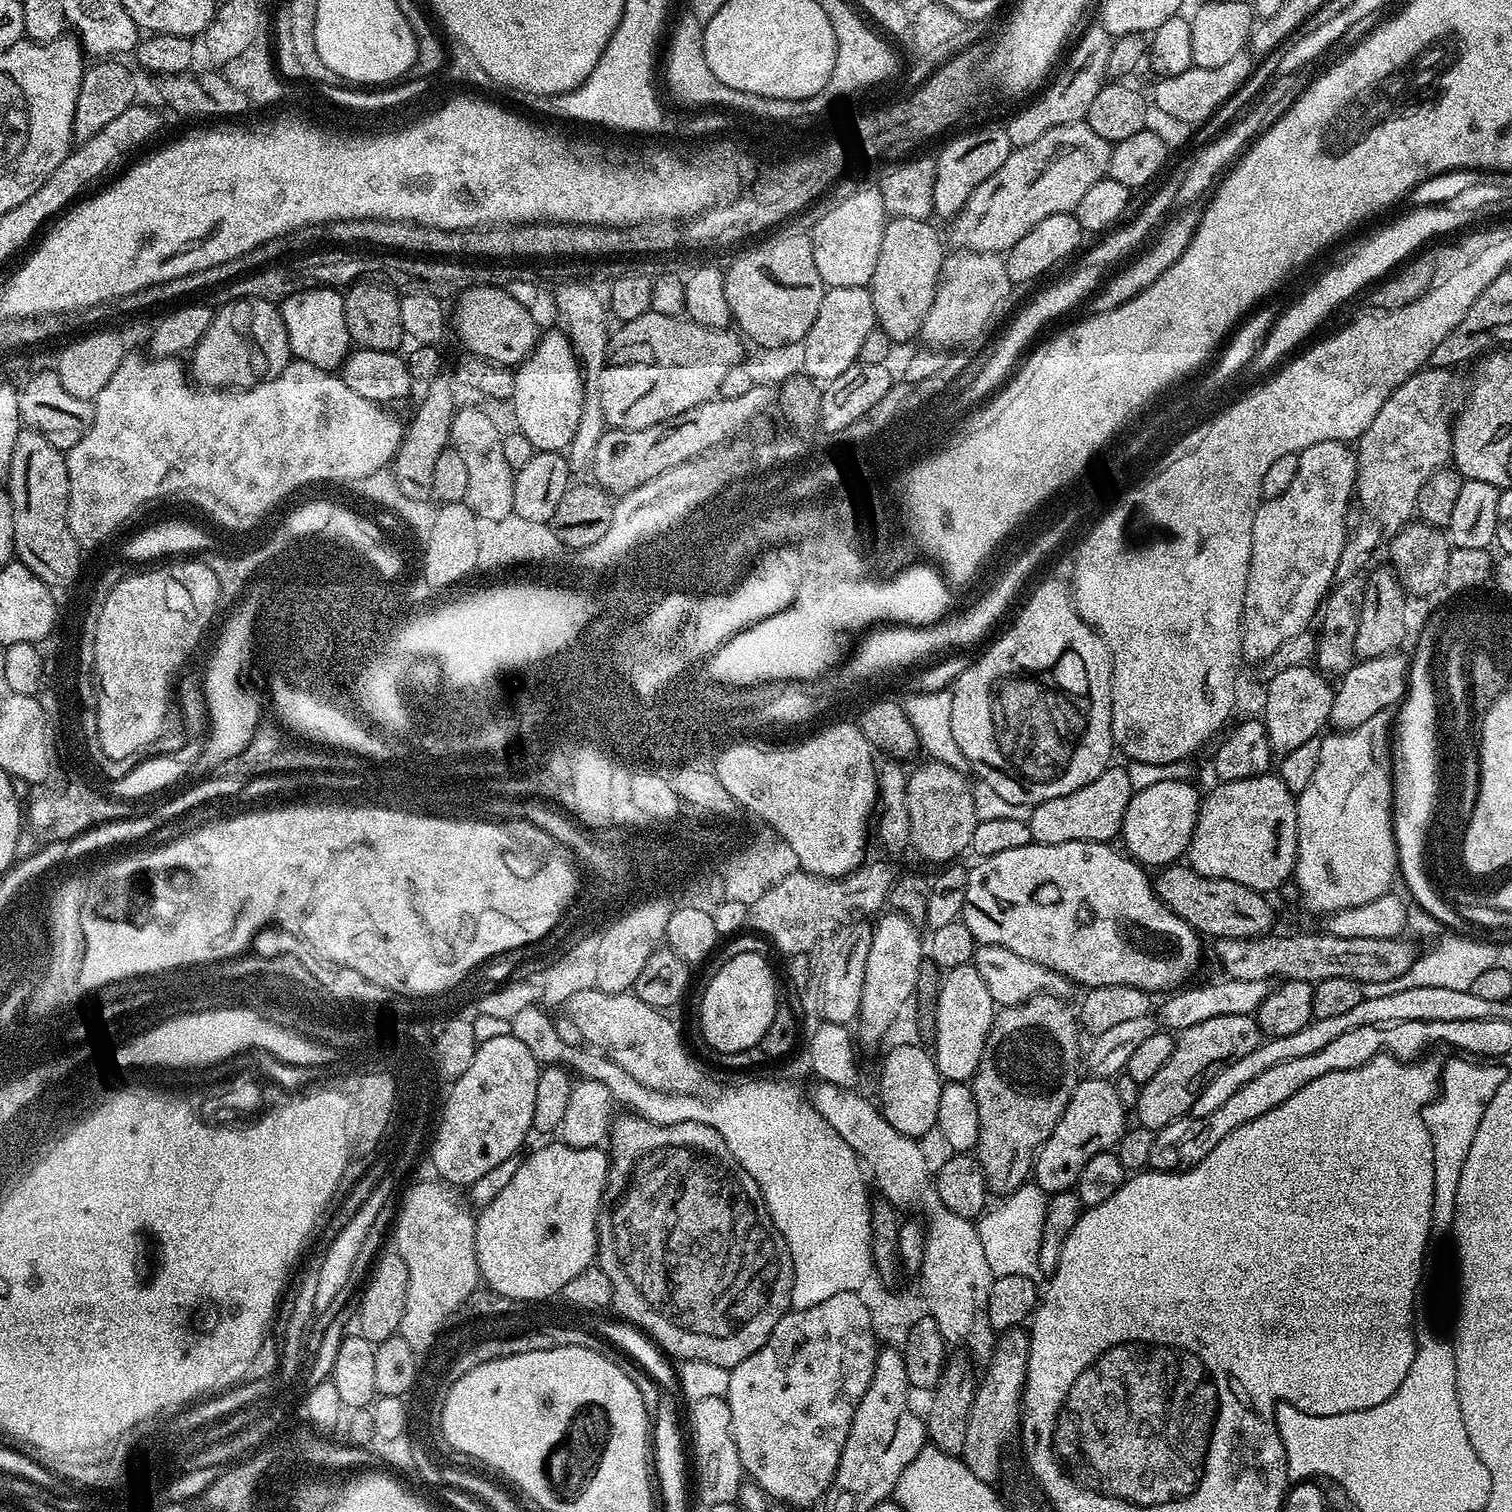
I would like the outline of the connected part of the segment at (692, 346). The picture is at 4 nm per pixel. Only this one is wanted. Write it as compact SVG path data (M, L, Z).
M651 311L642 314L642 318L625 320L619 327L617 332L615 329L611 333L608 361L604 364L599 382L602 414L609 429L646 430L702 402L717 399L722 378L726 378L726 372L733 366L741 363L740 355L744 352L740 345L741 337L735 331L704 328L684 316L667 316Z

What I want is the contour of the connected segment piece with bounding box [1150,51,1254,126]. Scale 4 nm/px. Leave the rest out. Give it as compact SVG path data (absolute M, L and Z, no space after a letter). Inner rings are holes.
M1242 51L1234 54L1234 58L1230 58L1230 62L1226 62L1223 66L1213 68L1193 66L1174 77L1157 79L1156 89L1153 90L1152 96L1150 94L1150 100L1151 103L1158 105L1160 109L1171 114L1173 118L1178 118L1181 122L1193 126L1207 125L1212 117L1217 115L1220 108L1243 87L1253 71L1253 57L1247 51Z

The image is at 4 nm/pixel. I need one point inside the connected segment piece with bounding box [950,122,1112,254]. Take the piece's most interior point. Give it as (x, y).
(1051, 176)

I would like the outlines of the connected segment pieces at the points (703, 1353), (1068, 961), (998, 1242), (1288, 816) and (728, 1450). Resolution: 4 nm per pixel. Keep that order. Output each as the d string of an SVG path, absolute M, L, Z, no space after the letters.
M620 1114L610 1125L610 1167L608 1170L608 1185L604 1188L604 1199L600 1209L600 1217L596 1223L596 1254L598 1267L610 1278L612 1287L611 1307L621 1321L633 1325L647 1334L669 1357L683 1362L701 1360L715 1366L731 1370L738 1366L754 1350L758 1350L768 1341L774 1326L790 1310L792 1302L792 1259L790 1250L768 1213L766 1202L760 1193L760 1187L746 1174L741 1164L736 1163L734 1154L730 1154L730 1146L710 1126L693 1120L683 1120L674 1126L655 1124L635 1114Z
M1062 842L1061 844L1031 843L1018 846L1018 850L1006 850L1002 854L994 854L971 865L968 881L966 882L966 902L962 913L962 921L969 928L975 943L1006 946L1006 950L1014 950L1014 954L1022 954L1022 958L1030 958L1030 962L1038 962L1038 966L1046 966L1060 976L1065 976L1073 985L1084 984L1085 989L1098 986L1134 986L1143 988L1149 994L1156 991L1167 993L1169 990L1179 989L1193 979L1192 975L1200 968L1200 943L1202 937L1195 932L1189 924L1182 922L1178 914L1170 909L1156 897L1153 881L1148 880L1149 873L1137 864L1131 856L1123 851L1115 852L1111 843L1105 842Z
M1026 1182L1017 1192L1003 1197L999 1203L997 1208L989 1207L975 1221L993 1277L1022 1274L1022 1278L1039 1281L1042 1273L1038 1250L1042 1246L1042 1222L1046 1222L1048 1196L1035 1182Z
M1276 774L1226 780L1217 785L1209 796L1205 795L1200 801L1194 834L1186 853L1188 867L1206 878L1226 878L1255 892L1275 893L1283 883L1293 879L1296 871L1296 796Z
M723 1396L702 1398L701 1401L691 1402L690 1409L692 1409L692 1413L688 1416L689 1422L692 1423L692 1448L690 1444L690 1452L691 1455L692 1452L696 1455L696 1492L700 1495L700 1500L702 1502L701 1505L707 1509L710 1506L733 1503L733 1501L739 1497L741 1484L743 1484L746 1480L746 1473L744 1471L744 1467L742 1466L742 1462L738 1458L738 1446L734 1446L734 1438L732 1437L732 1423L730 1422L730 1406L728 1405L727 1399Z

